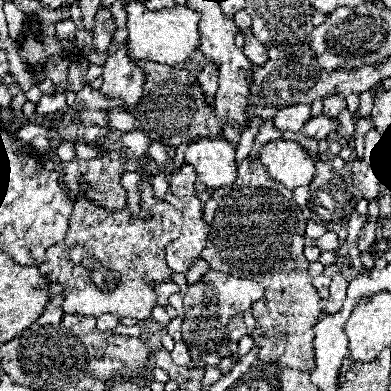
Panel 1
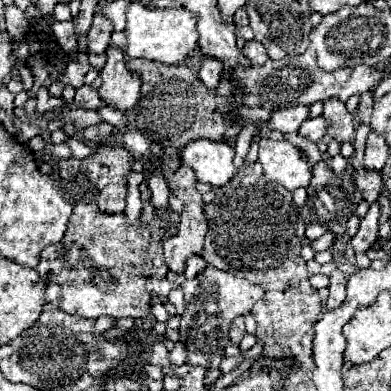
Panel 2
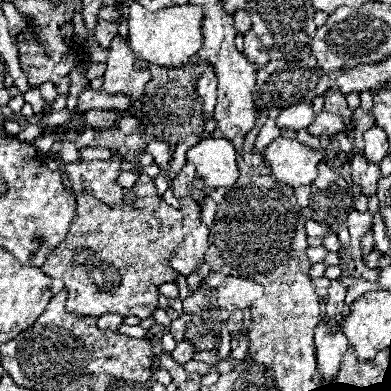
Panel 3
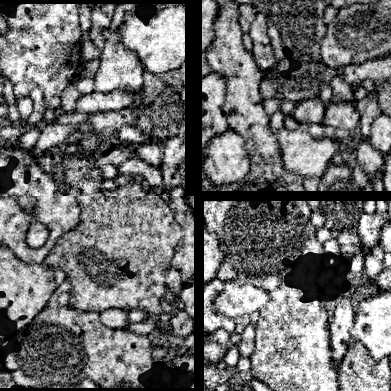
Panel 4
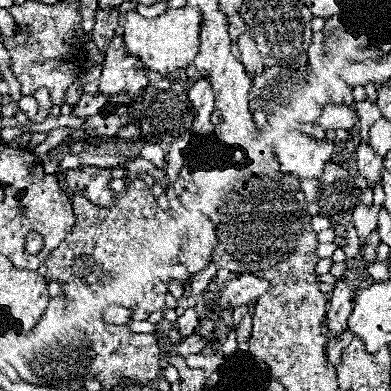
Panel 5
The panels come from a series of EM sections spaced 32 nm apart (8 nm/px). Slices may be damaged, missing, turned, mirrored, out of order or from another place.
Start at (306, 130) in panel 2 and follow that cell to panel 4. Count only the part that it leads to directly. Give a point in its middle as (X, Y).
(341, 116)

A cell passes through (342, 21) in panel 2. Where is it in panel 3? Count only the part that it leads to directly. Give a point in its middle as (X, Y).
(354, 36)

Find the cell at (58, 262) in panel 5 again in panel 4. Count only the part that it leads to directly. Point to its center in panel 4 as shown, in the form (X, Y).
(119, 257)

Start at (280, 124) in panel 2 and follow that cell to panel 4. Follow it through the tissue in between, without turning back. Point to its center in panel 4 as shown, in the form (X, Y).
(310, 111)

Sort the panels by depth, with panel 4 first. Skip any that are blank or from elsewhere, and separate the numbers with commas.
4, 5, 3, 1, 2

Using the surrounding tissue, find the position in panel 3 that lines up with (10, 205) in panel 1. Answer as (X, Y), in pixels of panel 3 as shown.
(10, 205)

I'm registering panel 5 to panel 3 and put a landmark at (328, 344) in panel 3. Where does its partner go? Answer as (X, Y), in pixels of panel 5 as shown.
(333, 339)

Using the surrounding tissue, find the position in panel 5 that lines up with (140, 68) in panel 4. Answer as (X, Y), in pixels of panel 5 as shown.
(146, 69)

